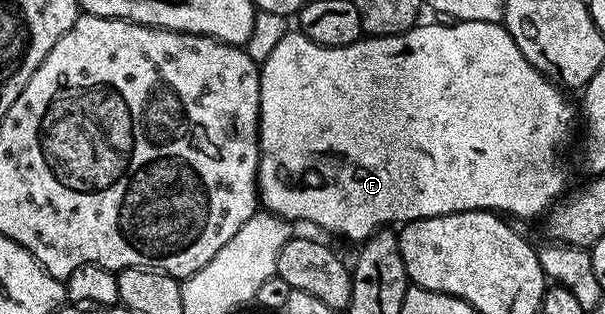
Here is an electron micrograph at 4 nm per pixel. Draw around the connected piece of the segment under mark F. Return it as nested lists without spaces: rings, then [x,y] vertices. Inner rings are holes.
[[[421,22],[401,35],[361,37],[345,47],[323,47],[301,35],[299,30],[292,29],[281,37],[260,67],[260,101],[263,106],[260,108],[262,154],[259,178],[277,179],[280,183],[292,179],[296,191],[284,195],[285,216],[292,217],[296,211],[298,218],[332,235],[355,241],[369,239],[375,231],[389,225],[403,225],[426,217],[442,217],[463,211],[495,211],[508,217],[517,215],[520,219],[543,216],[565,194],[564,182],[568,175],[564,172],[563,151],[572,139],[572,122],[578,119],[577,112],[576,115],[572,112],[563,94],[567,95],[548,76],[534,69],[526,57],[522,57],[514,37],[510,37],[503,23]]]

